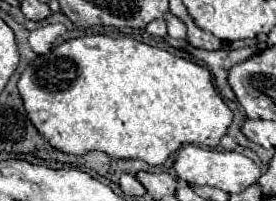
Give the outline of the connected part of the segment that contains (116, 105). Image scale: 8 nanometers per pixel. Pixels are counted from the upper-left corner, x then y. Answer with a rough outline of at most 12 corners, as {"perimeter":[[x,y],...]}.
{"perimeter":[[94,34],[18,90],[68,154],[164,164],[234,118],[208,68]]}

